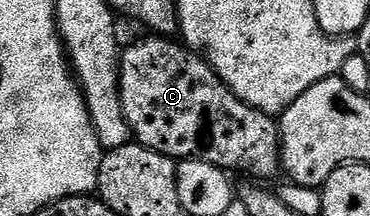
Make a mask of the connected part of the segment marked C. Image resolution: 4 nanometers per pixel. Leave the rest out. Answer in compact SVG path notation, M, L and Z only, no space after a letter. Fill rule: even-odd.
M146 36L121 51L118 60L120 108L128 120L133 141L152 152L160 152L175 160L199 158L221 170L243 170L254 180L274 178L282 170L282 138L278 134L275 115L265 114L240 100L220 80L205 58L189 46L166 36Z

